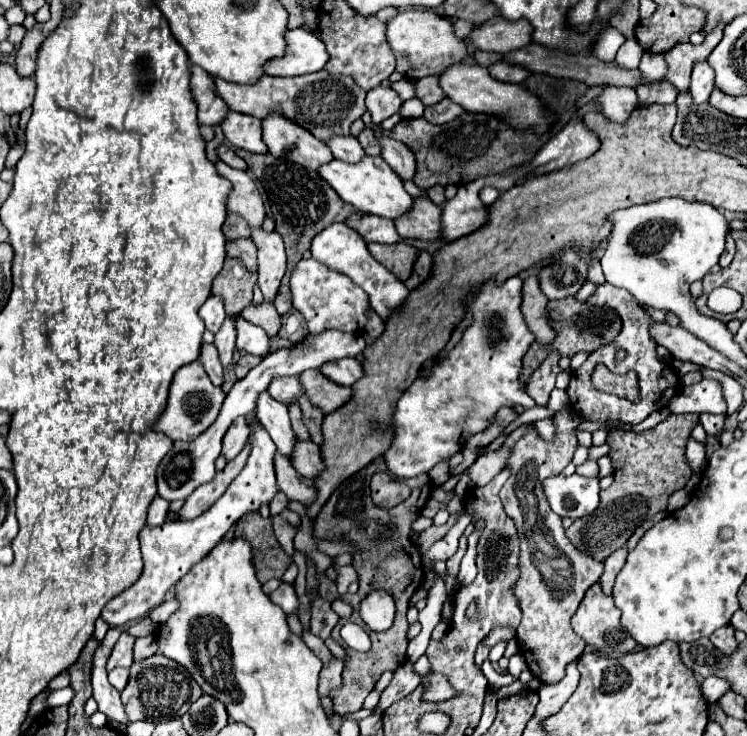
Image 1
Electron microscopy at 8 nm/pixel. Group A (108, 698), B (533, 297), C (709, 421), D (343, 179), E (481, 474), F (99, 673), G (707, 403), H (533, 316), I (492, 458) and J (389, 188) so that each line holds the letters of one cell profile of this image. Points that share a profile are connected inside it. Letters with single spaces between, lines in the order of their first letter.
A F
B H
C
D J
E I
G

